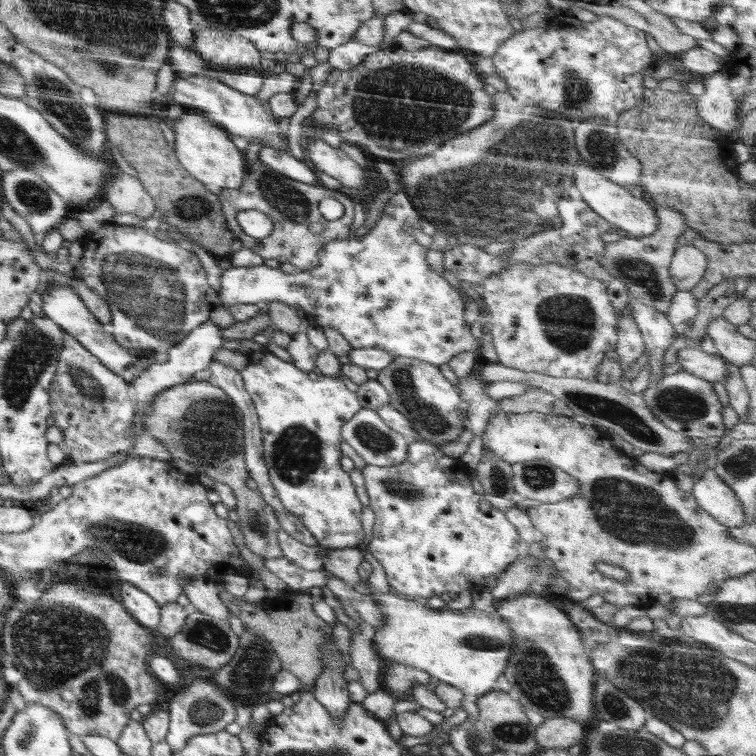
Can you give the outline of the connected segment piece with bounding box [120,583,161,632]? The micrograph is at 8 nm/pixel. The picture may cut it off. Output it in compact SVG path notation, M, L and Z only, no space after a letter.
M122 584L120 588L124 608L150 632L157 628L159 623L161 606L140 588L133 584Z

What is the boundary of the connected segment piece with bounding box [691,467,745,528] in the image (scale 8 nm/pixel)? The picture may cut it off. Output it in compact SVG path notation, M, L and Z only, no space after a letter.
M710 467L705 471L691 490L697 503L710 516L728 528L745 524L745 514L736 493Z

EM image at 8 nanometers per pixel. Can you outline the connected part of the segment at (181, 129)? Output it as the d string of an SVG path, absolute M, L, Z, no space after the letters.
M178 112L174 117L173 132L175 156L196 180L204 184L218 184L226 189L235 189L242 184L247 168L244 152L238 150L230 134L207 115Z

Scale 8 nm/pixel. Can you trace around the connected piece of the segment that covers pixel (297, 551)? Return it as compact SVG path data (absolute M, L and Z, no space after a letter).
M283 528L278 529L278 544L282 549L283 556L298 564L304 570L314 571L323 568L323 558L329 551L328 548L322 545L309 547L308 545L298 542L291 536L286 534Z

